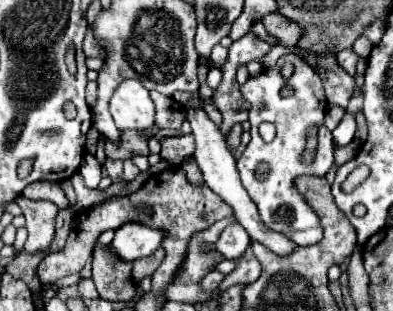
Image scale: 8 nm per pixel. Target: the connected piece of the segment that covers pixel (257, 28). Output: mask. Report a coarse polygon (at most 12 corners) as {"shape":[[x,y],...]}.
{"shape":[[254,20],[250,32],[276,46],[276,40],[266,32],[262,20]]}

